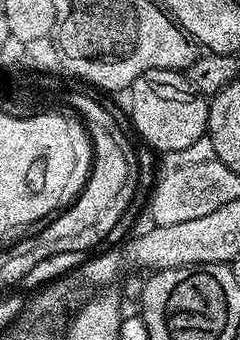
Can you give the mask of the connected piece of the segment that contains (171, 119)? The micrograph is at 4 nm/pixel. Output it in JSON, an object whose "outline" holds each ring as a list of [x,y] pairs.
{"outline":[[[151,70],[142,72],[132,85],[134,106],[130,113],[132,126],[153,151],[169,154],[190,148],[194,140],[208,132],[209,99],[199,94],[179,70]]]}

